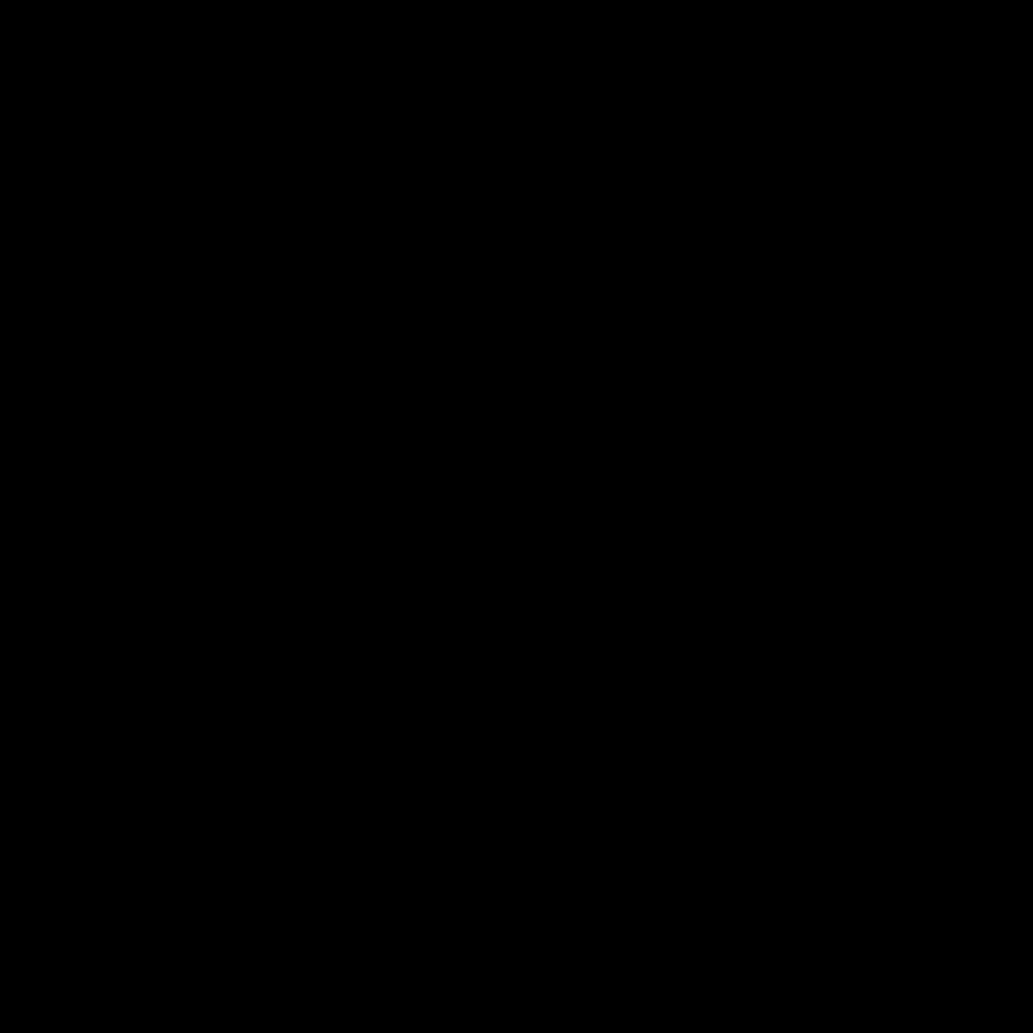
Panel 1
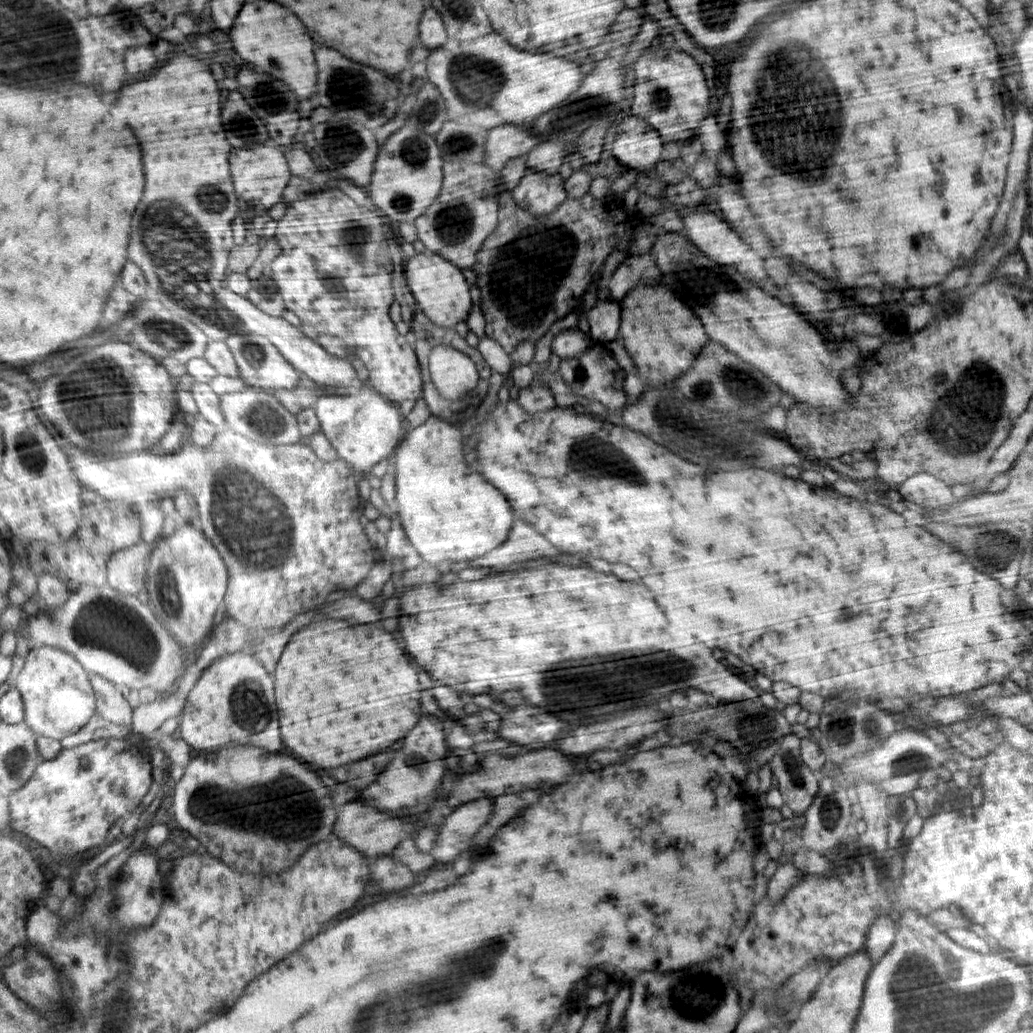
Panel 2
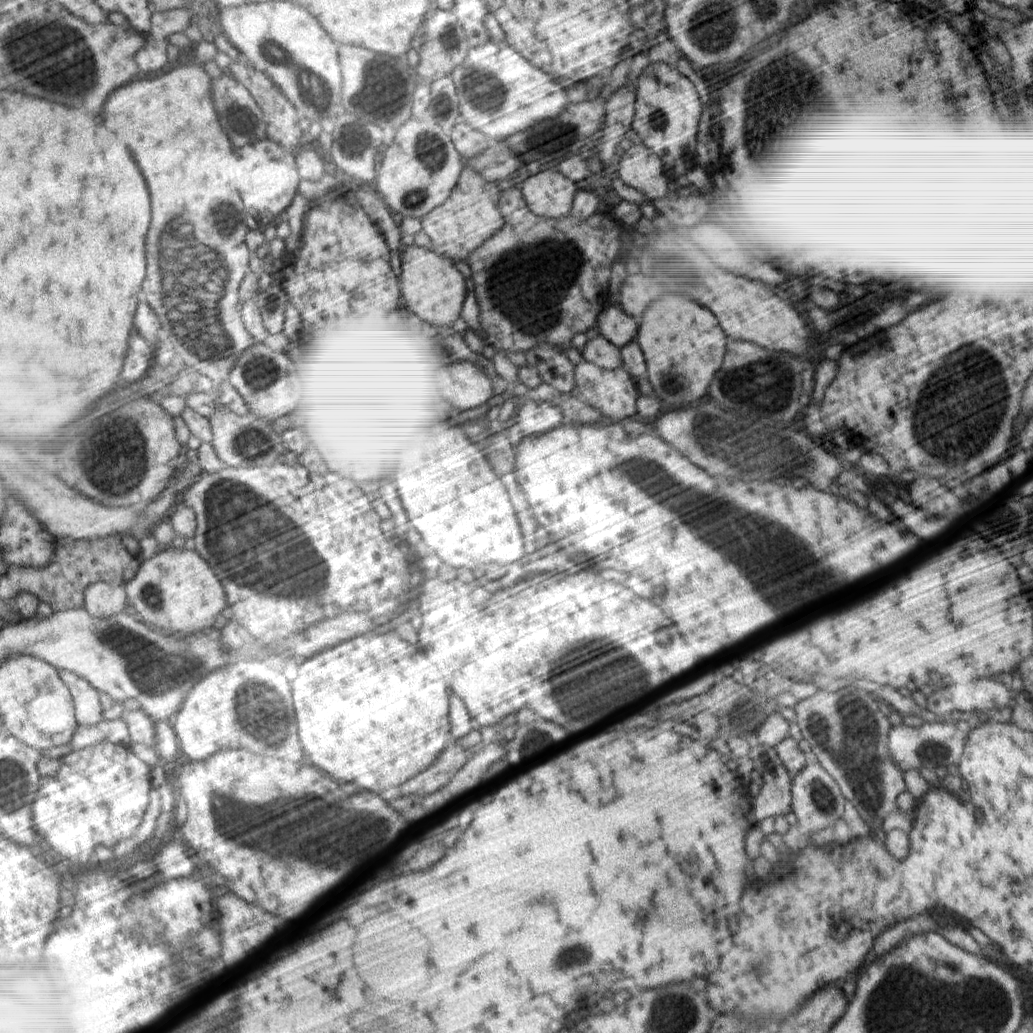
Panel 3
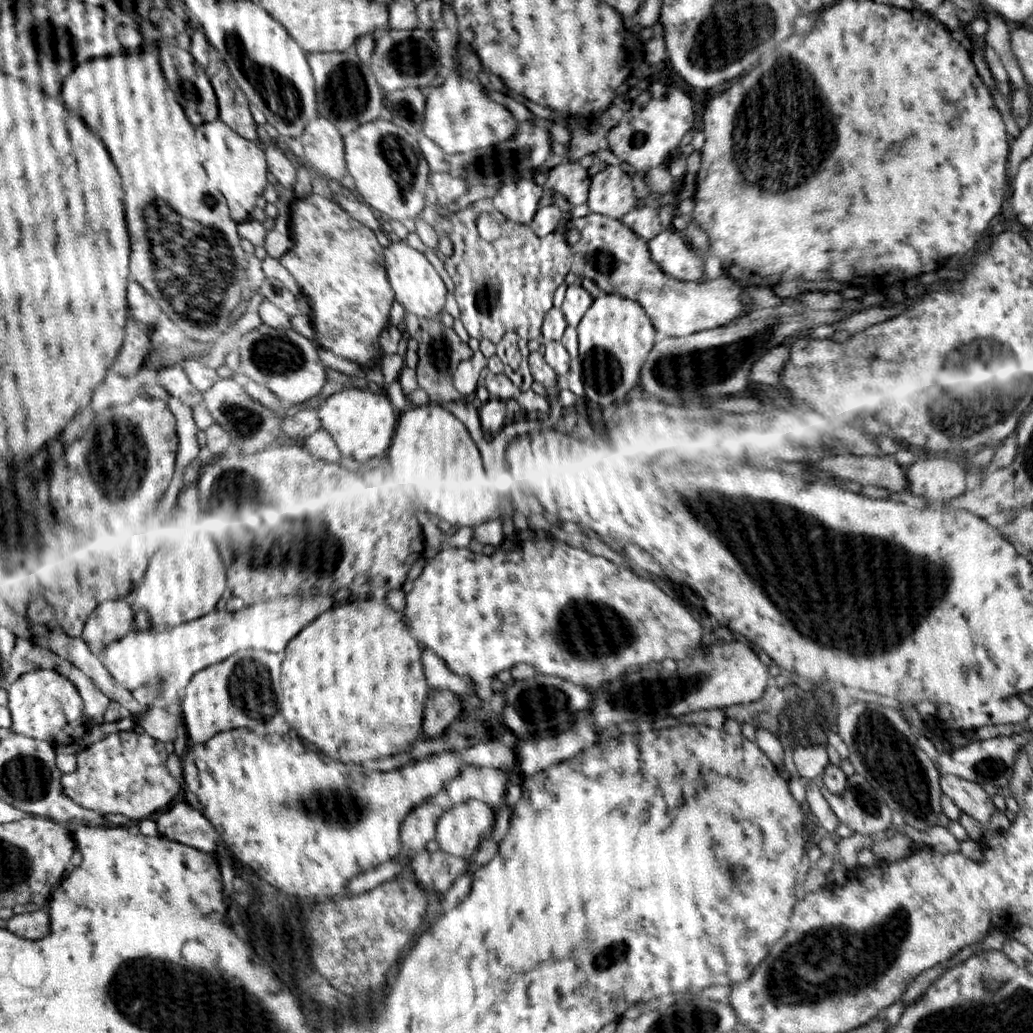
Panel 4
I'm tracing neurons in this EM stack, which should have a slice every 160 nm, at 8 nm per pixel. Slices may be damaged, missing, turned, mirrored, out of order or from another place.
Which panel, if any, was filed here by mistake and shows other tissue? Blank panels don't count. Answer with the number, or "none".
none

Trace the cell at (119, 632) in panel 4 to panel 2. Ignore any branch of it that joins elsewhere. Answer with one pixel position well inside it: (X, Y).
(129, 573)

